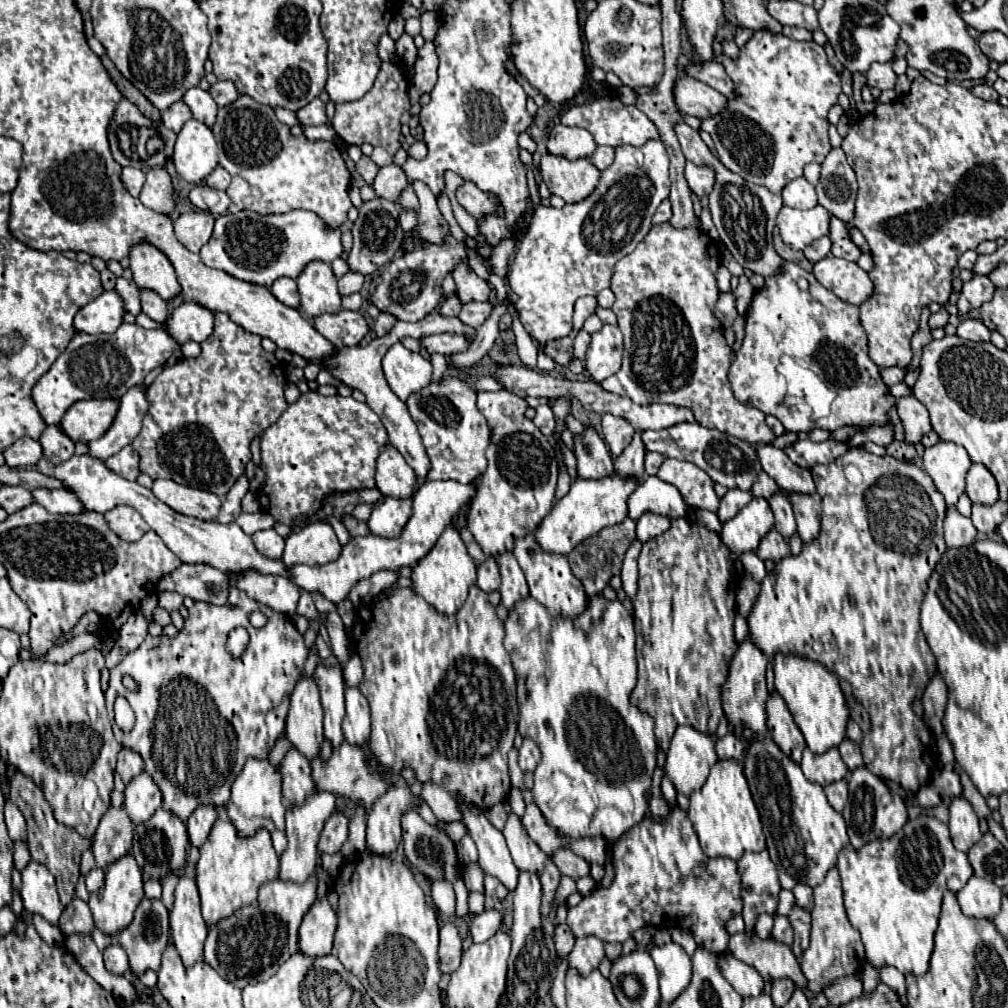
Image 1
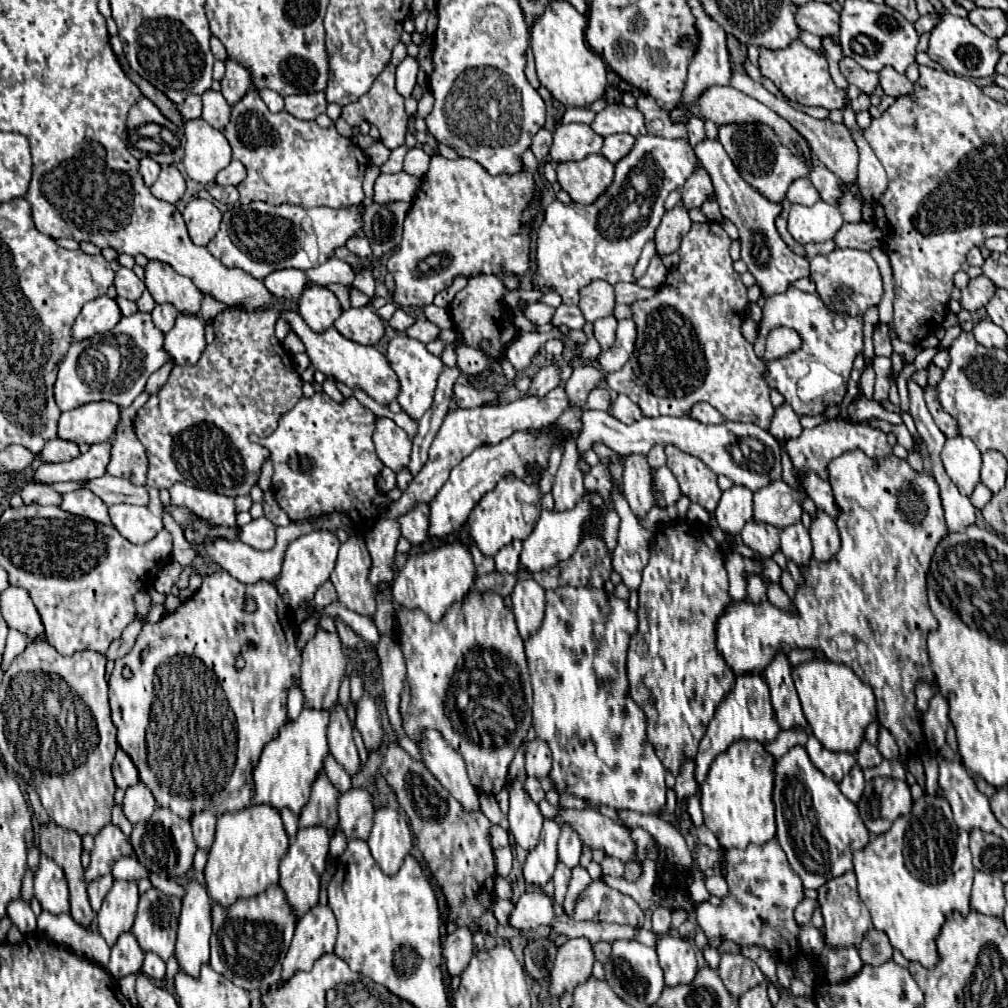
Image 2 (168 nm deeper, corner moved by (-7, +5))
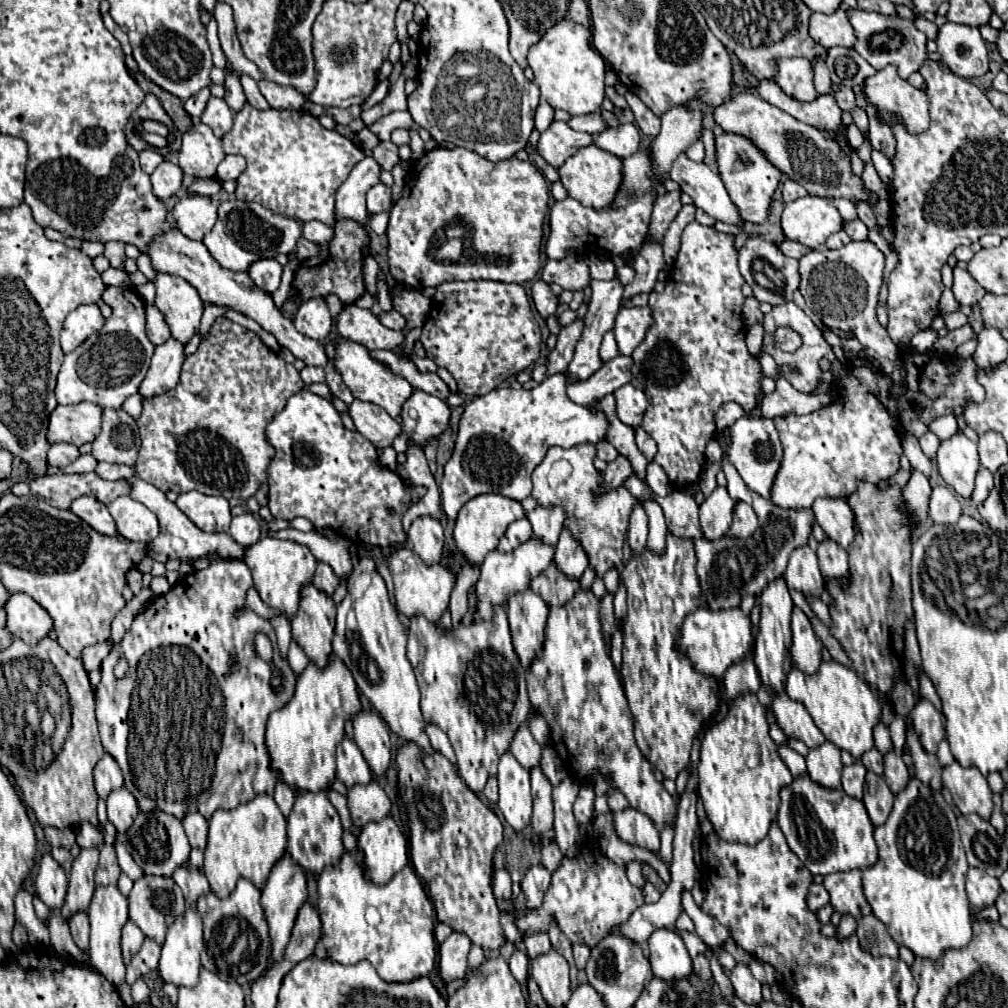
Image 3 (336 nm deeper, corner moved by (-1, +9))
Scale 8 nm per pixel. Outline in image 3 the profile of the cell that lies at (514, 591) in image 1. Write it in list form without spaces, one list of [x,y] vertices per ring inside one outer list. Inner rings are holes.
[[[525,590],[523,594],[513,594],[509,598],[507,616],[515,652],[521,666],[527,670],[529,664],[541,656],[549,606],[533,590]]]

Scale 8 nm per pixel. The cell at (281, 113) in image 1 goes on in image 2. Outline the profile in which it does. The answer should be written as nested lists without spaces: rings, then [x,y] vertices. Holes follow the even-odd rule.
[[[261,90],[259,94],[261,94],[261,98],[263,98],[263,102],[267,104],[269,110],[273,110],[273,112],[281,112],[281,110],[285,110],[283,96],[279,96],[277,92],[273,92],[273,90]]]

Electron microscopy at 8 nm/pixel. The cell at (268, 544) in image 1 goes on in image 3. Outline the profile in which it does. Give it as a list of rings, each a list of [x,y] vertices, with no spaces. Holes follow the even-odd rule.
[[[245,512],[231,520],[229,536],[241,546],[253,546],[261,536],[261,524],[251,512]]]

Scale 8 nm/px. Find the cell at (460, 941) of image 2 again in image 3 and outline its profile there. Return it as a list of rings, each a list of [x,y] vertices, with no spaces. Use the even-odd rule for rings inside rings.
[[[453,932],[439,946],[439,974],[445,982],[465,978],[465,974],[469,972],[467,966],[469,948],[471,948],[471,940],[459,932]]]

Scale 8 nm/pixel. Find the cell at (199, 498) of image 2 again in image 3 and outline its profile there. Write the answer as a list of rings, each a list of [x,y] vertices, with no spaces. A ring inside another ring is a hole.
[[[185,492],[177,498],[177,508],[203,532],[227,532],[231,524],[229,502],[219,496]]]

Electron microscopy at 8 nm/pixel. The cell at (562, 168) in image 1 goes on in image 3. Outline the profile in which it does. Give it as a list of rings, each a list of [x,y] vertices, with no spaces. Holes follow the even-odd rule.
[[[591,144],[591,146],[585,146],[585,148],[577,150],[573,156],[569,156],[565,160],[565,164],[559,168],[559,176],[561,176],[561,182],[567,188],[571,198],[579,200],[583,206],[607,208],[615,200],[617,190],[621,186],[623,160],[617,158],[615,154],[605,152],[605,150],[597,148],[595,144]]]

